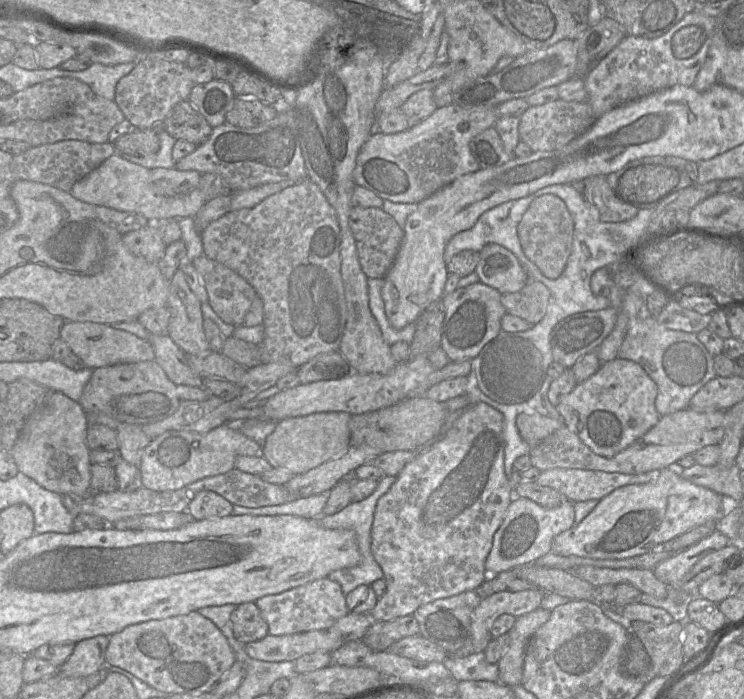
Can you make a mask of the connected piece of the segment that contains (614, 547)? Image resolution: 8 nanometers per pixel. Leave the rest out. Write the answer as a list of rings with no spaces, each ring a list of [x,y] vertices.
[[[668,467],[648,483],[628,484],[600,499],[580,523],[554,537],[550,552],[595,559],[634,557],[694,527],[716,523],[726,508],[723,496],[684,479],[676,467]]]

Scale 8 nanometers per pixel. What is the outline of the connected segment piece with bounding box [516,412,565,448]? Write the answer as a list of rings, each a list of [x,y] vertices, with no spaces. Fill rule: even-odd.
[[[522,412],[516,418],[516,426],[522,439],[532,448],[564,424],[561,419],[543,416],[539,413]]]

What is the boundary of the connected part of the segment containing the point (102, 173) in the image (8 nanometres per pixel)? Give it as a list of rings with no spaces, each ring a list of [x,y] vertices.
[[[113,154],[99,167],[74,184],[71,195],[93,206],[104,206],[118,211],[136,212],[149,221],[194,217],[206,203],[199,182],[201,173],[173,168],[145,168]]]

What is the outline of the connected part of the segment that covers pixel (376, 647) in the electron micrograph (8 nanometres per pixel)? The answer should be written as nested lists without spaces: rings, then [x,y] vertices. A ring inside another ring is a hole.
[[[413,615],[389,621],[374,621],[366,630],[362,641],[374,652],[387,651],[396,641],[420,634],[420,627]]]

